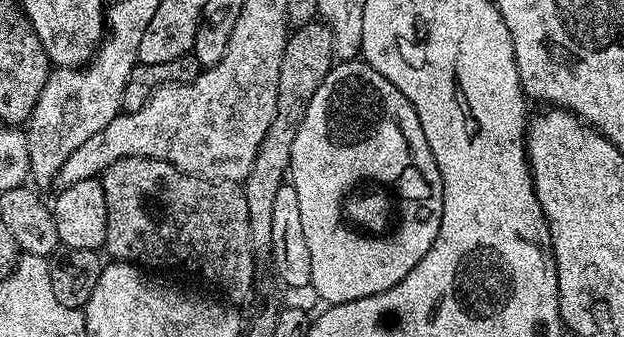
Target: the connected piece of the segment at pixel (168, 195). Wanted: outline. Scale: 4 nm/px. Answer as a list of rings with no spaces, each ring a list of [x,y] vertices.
[[[123,156],[101,173],[101,179],[107,203],[108,257],[192,272],[216,284],[235,306],[250,298],[257,257],[251,249],[249,205],[238,183],[201,180],[147,156]]]

